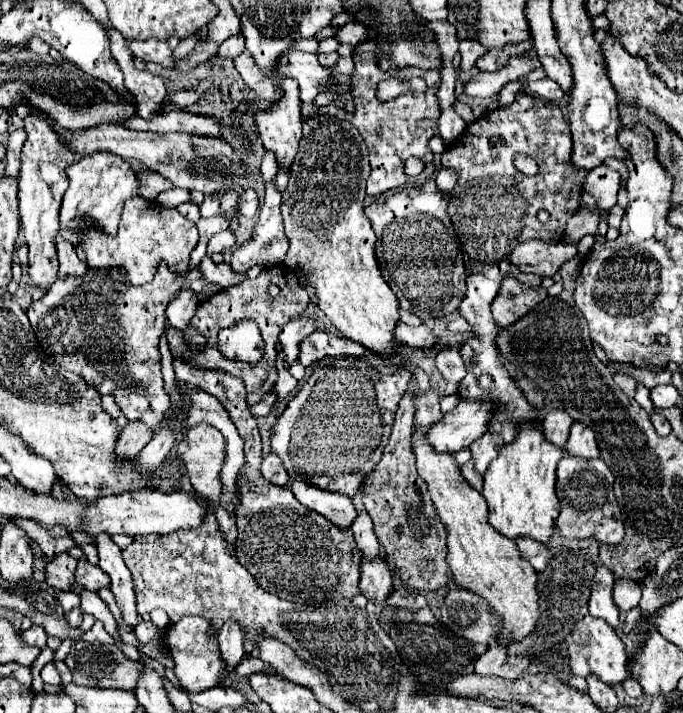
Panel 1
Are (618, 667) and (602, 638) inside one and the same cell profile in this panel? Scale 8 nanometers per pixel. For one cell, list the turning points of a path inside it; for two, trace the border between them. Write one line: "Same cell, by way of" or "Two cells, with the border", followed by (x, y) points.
Same cell, by way of (615, 654)

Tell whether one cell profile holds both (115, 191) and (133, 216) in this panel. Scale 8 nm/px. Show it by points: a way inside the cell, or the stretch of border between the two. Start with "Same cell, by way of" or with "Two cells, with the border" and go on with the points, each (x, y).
Two cells, with the border (94, 226), (101, 228), (103, 232), (109, 233), (109, 236), (115, 236), (124, 205), (129, 200), (138, 196)

